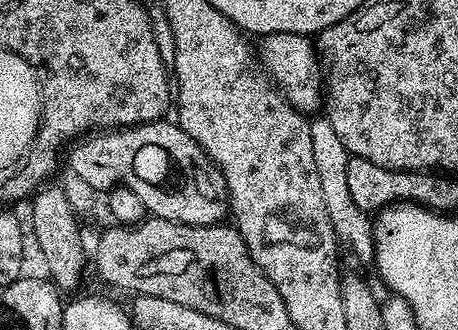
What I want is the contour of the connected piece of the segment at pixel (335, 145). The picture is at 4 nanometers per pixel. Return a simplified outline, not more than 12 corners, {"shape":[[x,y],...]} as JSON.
{"shape":[[325,115],[310,120],[313,159],[335,237],[363,263],[374,226],[350,194],[350,153]]}

